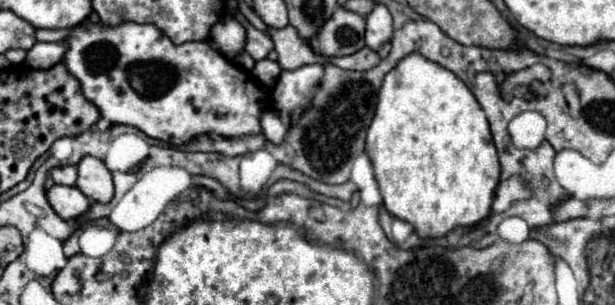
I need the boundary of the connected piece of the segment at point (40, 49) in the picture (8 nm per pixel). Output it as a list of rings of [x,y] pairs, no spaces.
[[[37,42],[29,52],[27,52],[27,66],[31,68],[51,68],[55,66],[65,52],[69,50],[69,46],[63,42]]]

